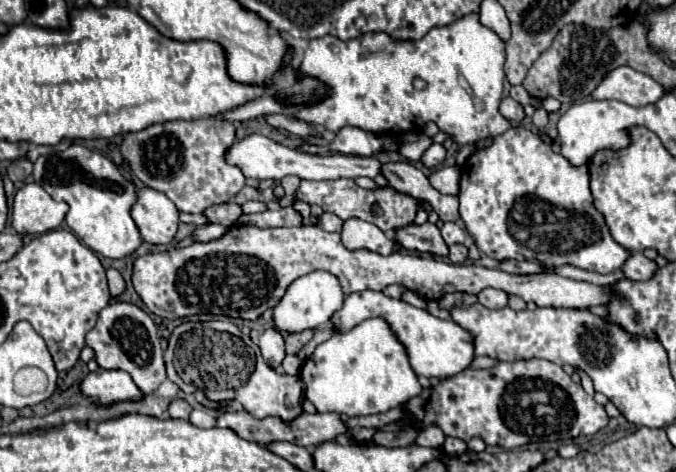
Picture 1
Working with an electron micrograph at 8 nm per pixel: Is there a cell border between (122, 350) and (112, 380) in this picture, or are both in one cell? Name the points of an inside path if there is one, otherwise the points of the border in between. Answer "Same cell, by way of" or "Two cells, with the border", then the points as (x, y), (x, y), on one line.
Two cells, with the border (100, 367), (109, 370), (123, 369), (127, 371), (143, 394)

